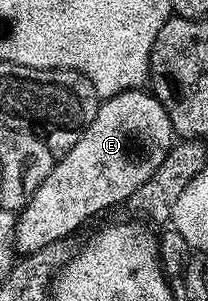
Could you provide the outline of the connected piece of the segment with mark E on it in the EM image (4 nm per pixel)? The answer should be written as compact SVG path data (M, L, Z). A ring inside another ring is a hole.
M132 88L128 92L123 92L117 96L107 97L101 103L100 108L96 111L94 122L90 122L90 126L82 134L82 138L78 138L78 142L74 142L74 146L69 152L64 153L53 163L50 174L46 178L46 182L42 182L42 186L38 186L38 190L34 194L34 198L30 200L28 205L24 207L23 212L19 213L16 218L16 251L20 254L29 252L37 252L46 246L50 246L56 240L63 240L71 237L71 232L76 232L91 216L96 216L99 212L104 212L107 208L112 208L115 204L123 205L131 196L150 179L158 170L158 166L162 166L162 162L167 158L168 152L174 143L174 133L172 123L170 122L170 114L166 114L166 110L162 106L162 102L158 102L158 98L152 95L151 91Z

